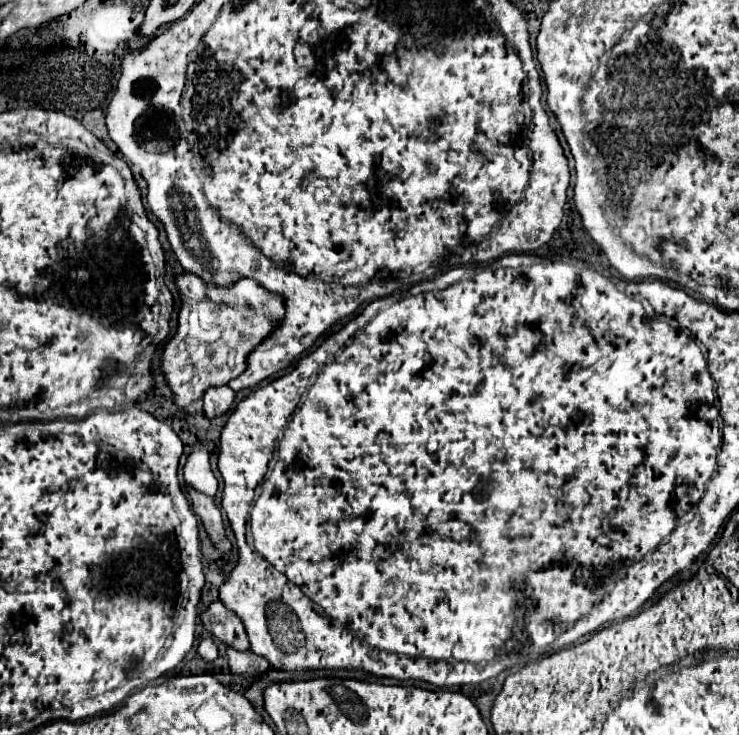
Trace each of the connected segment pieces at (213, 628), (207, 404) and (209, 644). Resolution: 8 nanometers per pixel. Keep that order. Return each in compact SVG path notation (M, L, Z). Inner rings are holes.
M219 599L213 601L203 613L201 621L205 629L219 641L233 645L235 649L249 649L247 633L235 611L227 609Z
M209 387L203 395L203 409L209 419L219 417L229 411L231 403L235 399L235 391L231 387Z
M207 637L207 639L203 639L201 643L199 643L199 655L203 657L203 659L207 659L207 661L213 661L215 657L217 657L217 643L215 643L215 639L213 637Z

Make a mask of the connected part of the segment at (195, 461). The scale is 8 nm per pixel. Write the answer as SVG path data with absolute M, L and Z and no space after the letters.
M197 441L191 447L191 453L187 455L187 463L183 471L185 471L185 481L191 483L201 493L209 493L209 495L217 493L217 479L211 471L209 451L203 441Z

